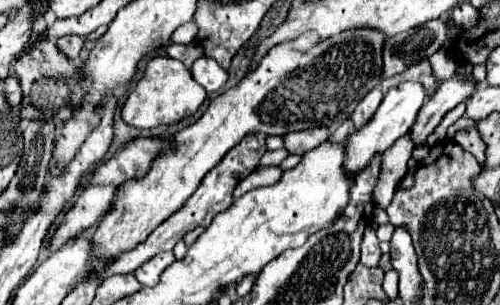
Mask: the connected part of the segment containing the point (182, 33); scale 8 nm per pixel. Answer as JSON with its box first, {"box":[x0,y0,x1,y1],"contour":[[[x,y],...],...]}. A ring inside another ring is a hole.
{"box":[172,22,198,44],"contour":[[[188,22],[188,24],[180,26],[180,28],[172,34],[172,42],[176,42],[176,44],[190,44],[192,40],[196,40],[196,36],[198,36],[196,24],[194,24],[194,22]]]}

